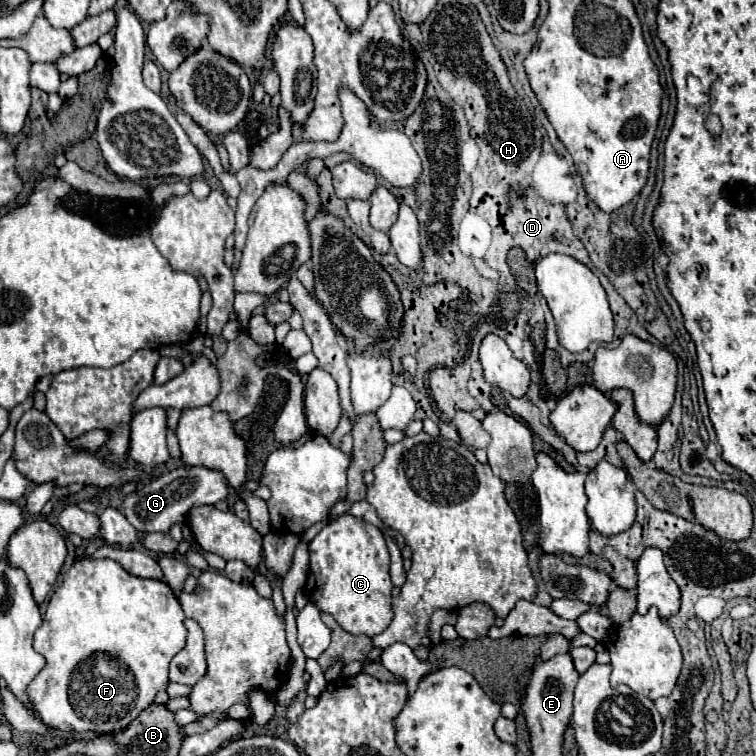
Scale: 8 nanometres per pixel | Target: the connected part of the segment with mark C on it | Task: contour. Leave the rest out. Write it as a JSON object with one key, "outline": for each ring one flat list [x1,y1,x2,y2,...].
{"outline":[[344,513,332,523,328,523,308,543,308,551,310,551,310,571,304,585,306,591,304,595,308,597,308,601,312,601,320,613,330,613,338,621,338,625,352,635,372,637,376,633,382,633,392,621,392,589,394,589,388,573,390,555,384,533,378,527,366,523,364,519]]}

